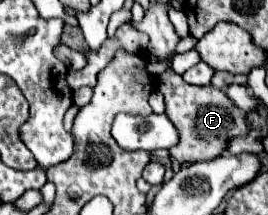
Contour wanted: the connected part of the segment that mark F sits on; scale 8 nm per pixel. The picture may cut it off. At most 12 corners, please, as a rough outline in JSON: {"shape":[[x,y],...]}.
{"shape":[[160,75],[178,163],[216,159],[244,137],[246,113],[224,91]]}

